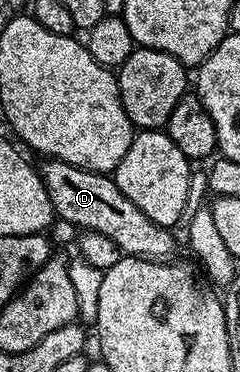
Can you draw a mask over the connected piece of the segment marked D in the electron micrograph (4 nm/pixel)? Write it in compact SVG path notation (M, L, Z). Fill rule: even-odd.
M65 159L43 160L38 170L40 180L50 193L52 210L57 220L65 219L68 223L77 223L85 232L104 234L112 239L123 251L124 255L135 255L141 259L167 260L176 251L176 239L169 228L158 225L118 189L115 178L111 174L98 171L87 171L81 167L70 165Z

